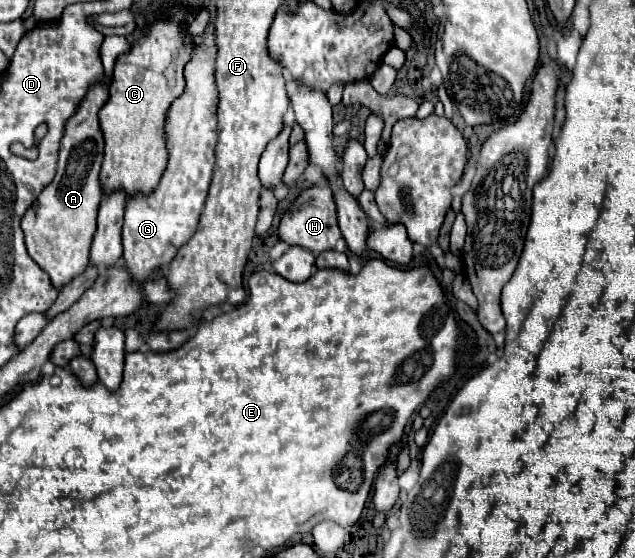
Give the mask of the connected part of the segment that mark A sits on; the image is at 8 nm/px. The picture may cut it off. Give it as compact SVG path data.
M105 80L95 82L95 86L91 86L87 90L83 102L79 102L77 112L67 120L65 132L61 138L61 148L59 148L57 174L55 174L53 182L41 190L37 204L29 206L29 210L25 212L25 216L21 220L29 256L49 274L49 278L57 290L63 288L65 284L69 284L73 278L77 278L77 274L81 274L89 264L89 248L93 242L93 234L97 230L97 206L101 204L101 198L103 198L103 192L99 186L99 170L101 170L101 160L103 160L103 134L99 128L97 114L109 100L109 84L111 82L105 82Z

